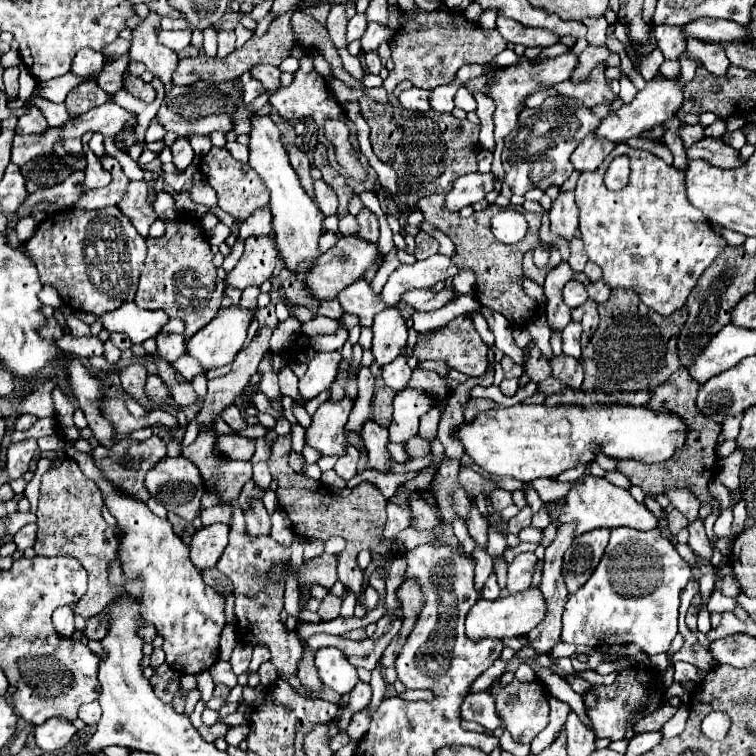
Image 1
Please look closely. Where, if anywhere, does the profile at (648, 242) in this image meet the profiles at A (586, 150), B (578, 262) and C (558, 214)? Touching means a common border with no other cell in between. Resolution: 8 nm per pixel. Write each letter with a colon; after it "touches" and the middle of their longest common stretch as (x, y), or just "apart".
A: touches (601, 163)
B: touches (584, 248)
C: touches (577, 209)

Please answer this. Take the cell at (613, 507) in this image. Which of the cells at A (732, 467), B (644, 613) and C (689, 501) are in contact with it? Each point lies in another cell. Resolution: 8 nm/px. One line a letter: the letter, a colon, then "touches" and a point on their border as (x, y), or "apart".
A: apart
B: touches (633, 528)
C: apart

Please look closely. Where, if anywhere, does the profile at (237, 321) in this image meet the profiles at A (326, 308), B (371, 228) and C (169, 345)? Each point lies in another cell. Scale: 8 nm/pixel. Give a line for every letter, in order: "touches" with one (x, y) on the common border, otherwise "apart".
A: apart
B: apart
C: touches (185, 345)

